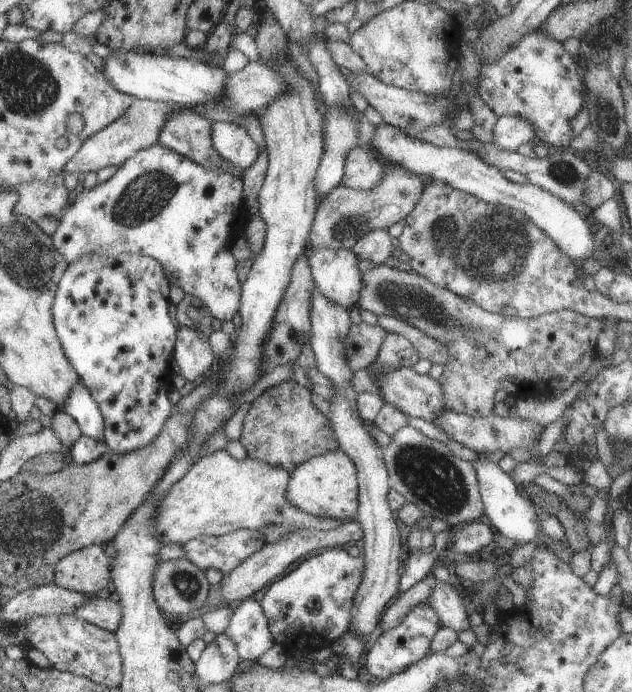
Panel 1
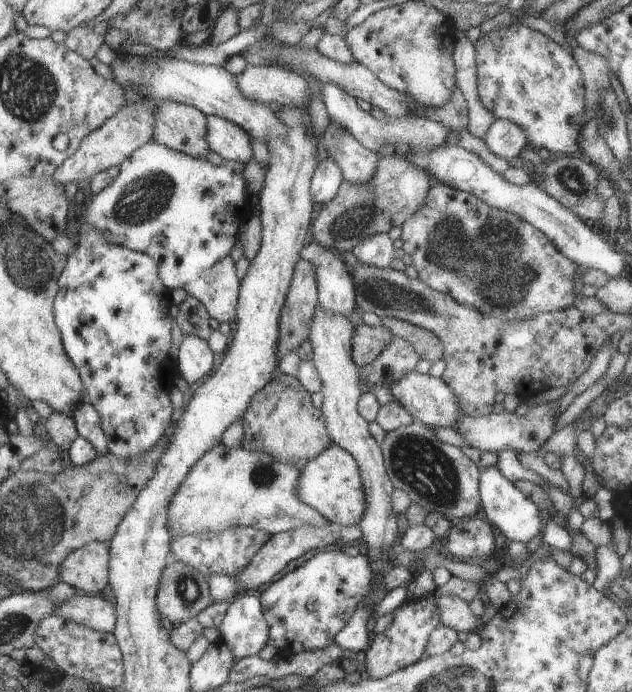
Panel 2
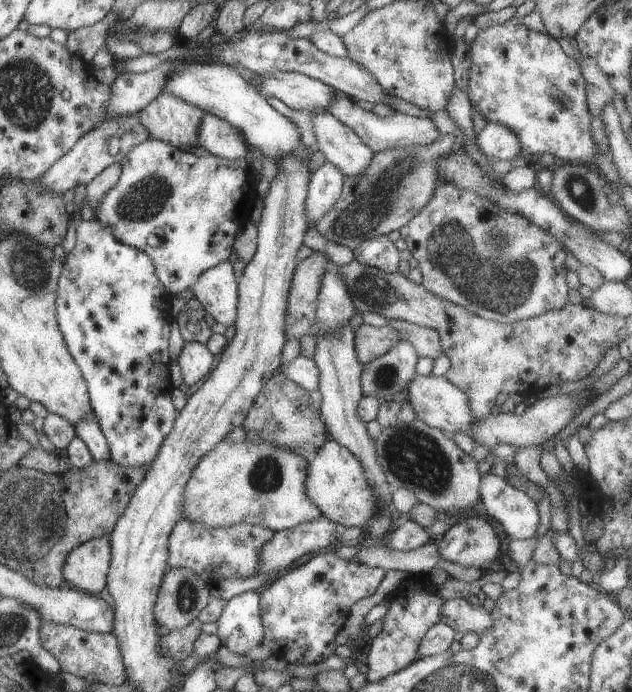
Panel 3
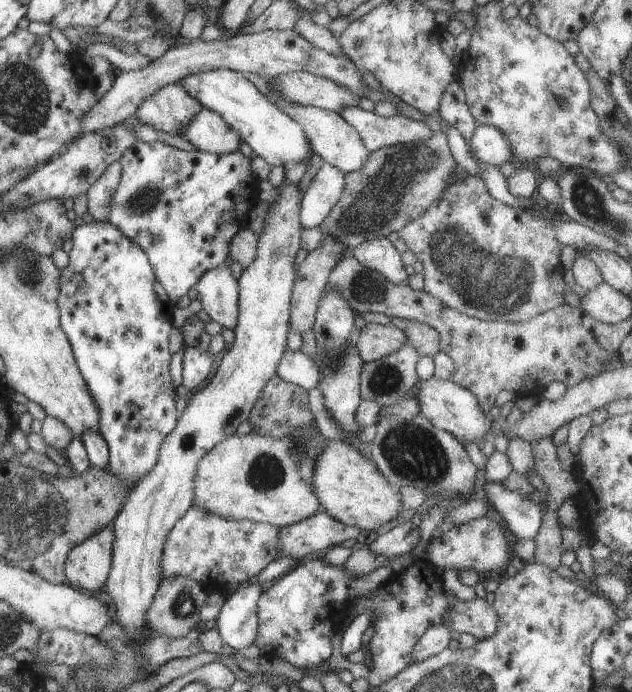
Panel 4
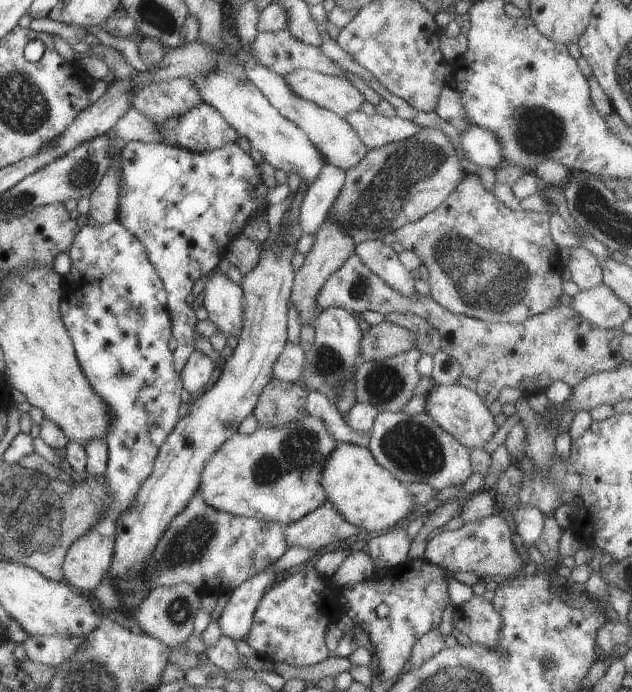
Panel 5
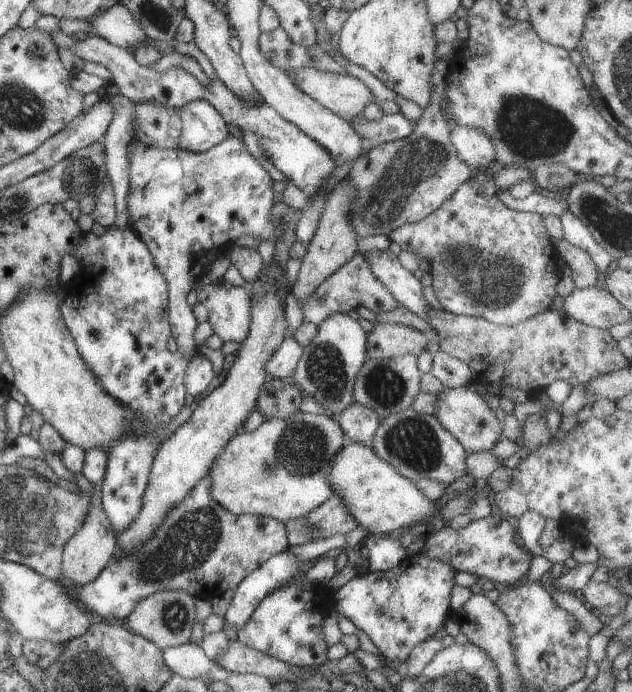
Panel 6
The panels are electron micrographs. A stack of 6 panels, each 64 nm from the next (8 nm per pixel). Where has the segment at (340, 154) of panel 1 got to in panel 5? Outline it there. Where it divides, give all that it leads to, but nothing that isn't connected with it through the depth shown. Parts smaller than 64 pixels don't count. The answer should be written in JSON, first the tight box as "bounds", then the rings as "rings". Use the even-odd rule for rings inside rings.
{"bounds":[298,162,344,235],"rings":[[[325,162],[317,173],[315,180],[307,187],[299,207],[298,224],[302,232],[314,235],[320,224],[328,216],[328,211],[344,183],[344,170]]]}

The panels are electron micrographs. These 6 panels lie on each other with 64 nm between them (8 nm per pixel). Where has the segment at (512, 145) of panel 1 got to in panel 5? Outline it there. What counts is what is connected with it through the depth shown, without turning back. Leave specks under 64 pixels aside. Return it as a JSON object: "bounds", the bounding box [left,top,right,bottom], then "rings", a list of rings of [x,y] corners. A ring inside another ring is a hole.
{"bounds":[459,125,504,168],"rings":[[[471,125],[459,133],[459,144],[471,162],[487,168],[496,168],[504,163],[499,139],[486,128]]]}

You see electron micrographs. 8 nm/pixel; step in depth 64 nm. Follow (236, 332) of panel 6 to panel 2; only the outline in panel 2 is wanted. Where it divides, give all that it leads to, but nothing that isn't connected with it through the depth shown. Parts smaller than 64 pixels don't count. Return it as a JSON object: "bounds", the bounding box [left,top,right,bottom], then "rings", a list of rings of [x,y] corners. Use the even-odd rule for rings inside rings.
{"bounds":[183,256,239,323],"rings":[[[229,256],[219,258],[195,281],[183,286],[187,295],[195,298],[210,318],[229,323],[236,316],[239,280]]]}

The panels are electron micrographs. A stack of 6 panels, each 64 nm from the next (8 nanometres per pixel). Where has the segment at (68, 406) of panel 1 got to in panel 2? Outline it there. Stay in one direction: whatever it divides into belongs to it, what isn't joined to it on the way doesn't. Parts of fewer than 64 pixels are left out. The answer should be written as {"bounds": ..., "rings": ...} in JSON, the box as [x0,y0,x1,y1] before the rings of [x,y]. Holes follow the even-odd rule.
{"bounds":[72,399,107,456],"rings":[[[86,399],[81,400],[73,410],[72,420],[78,437],[87,440],[97,456],[107,454],[107,442],[100,428],[99,416]]]}

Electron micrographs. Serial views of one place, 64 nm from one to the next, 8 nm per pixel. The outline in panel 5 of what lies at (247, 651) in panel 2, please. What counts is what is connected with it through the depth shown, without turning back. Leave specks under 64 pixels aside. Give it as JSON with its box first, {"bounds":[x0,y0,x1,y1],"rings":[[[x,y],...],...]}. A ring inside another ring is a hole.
{"bounds":[217,562,285,642],"rings":[[[274,562],[261,572],[244,580],[228,594],[228,600],[222,608],[217,624],[220,634],[239,642],[249,632],[254,610],[263,593],[285,573],[273,571]]]}

